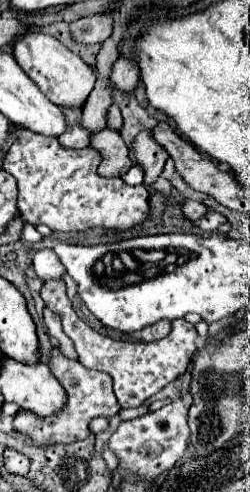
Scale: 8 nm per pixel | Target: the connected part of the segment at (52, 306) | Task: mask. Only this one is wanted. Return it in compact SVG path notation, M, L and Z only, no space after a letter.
M46 281L42 291L40 291L40 297L44 299L46 307L62 319L62 329L70 337L70 341L74 343L74 349L78 353L78 361L86 369L104 371L112 377L114 395L116 395L120 407L124 407L124 409L140 407L148 397L158 393L166 383L170 383L174 377L180 377L188 369L188 363L190 363L194 351L198 349L196 347L196 341L198 341L196 327L184 319L174 321L172 331L164 339L158 339L152 343L128 343L128 341L110 339L106 335L96 333L92 327L88 327L74 313L72 303L66 297L64 281Z

